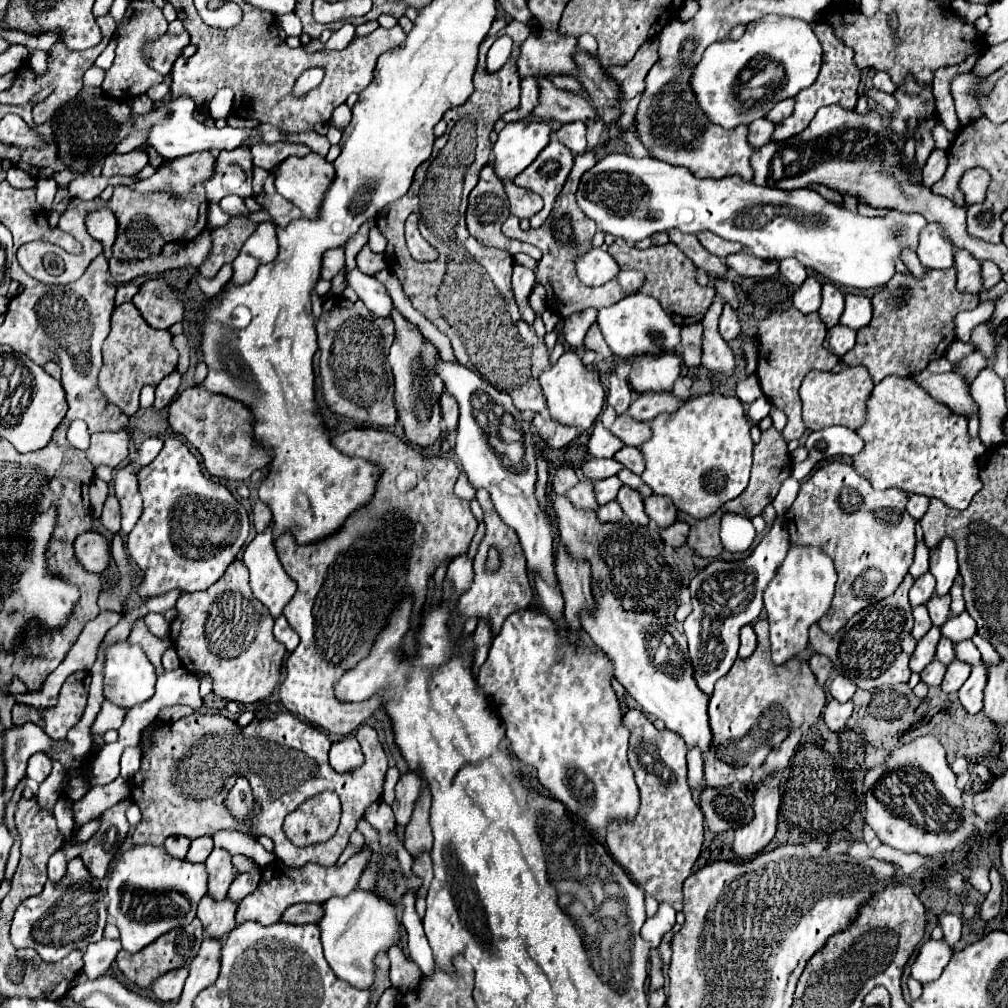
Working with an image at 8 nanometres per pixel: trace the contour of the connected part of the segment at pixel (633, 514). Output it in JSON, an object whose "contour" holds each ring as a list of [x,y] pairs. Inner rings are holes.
{"contour":[[[623,486],[621,492],[617,494],[617,500],[629,520],[633,520],[635,524],[641,524],[641,526],[649,524],[649,516],[645,514],[645,506],[643,506],[643,496],[637,490]]]}

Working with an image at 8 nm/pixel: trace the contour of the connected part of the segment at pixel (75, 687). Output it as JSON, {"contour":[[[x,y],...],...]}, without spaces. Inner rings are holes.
{"contour":[[[89,672],[71,674],[59,692],[57,704],[53,708],[33,708],[27,704],[13,706],[13,724],[33,722],[51,738],[65,738],[67,730],[75,726],[87,706],[91,676]]]}

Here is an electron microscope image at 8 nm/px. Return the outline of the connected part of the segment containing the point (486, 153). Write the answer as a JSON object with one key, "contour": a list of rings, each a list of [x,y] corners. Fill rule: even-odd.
{"contour":[[[511,20],[495,38],[487,36],[481,42],[479,64],[473,76],[473,94],[465,104],[445,112],[443,120],[447,122],[447,132],[435,140],[431,156],[415,170],[409,192],[385,208],[383,214],[387,218],[387,228],[381,232],[387,238],[387,268],[393,270],[403,284],[413,308],[425,314],[443,334],[449,336],[455,356],[463,364],[473,366],[473,370],[487,378],[495,388],[509,392],[519,410],[543,412],[547,402],[539,386],[539,374],[549,368],[549,352],[545,342],[535,336],[533,328],[521,320],[513,300],[513,256],[477,244],[465,226],[467,196],[475,188],[479,172],[491,156],[489,134],[505,112],[519,106],[521,78],[517,72],[517,58],[523,40],[527,40],[535,30],[537,28],[533,24]],[[503,34],[513,38],[511,58],[499,72],[489,74],[485,70],[487,50]],[[411,212],[421,216],[419,230],[423,238],[439,250],[439,260],[417,262],[409,256],[403,238],[403,224]],[[457,344],[463,348],[457,348]]]}

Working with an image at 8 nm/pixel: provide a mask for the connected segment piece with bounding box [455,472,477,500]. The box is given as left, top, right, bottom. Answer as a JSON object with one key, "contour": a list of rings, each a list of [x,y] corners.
{"contour":[[[461,472],[459,480],[457,480],[457,484],[455,484],[455,494],[457,494],[459,498],[463,498],[463,500],[475,500],[477,490],[465,480],[465,474],[463,474],[463,472]]]}

